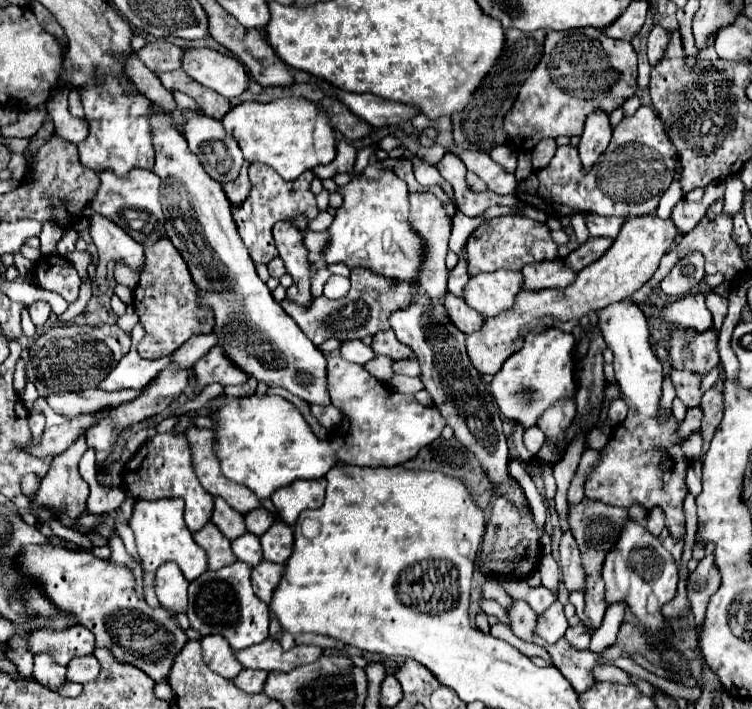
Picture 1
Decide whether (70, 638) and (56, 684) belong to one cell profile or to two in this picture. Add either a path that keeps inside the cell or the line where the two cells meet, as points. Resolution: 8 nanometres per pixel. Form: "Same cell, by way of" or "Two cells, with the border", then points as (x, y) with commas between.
Two cells, with the border (34, 656), (40, 655), (40, 652), (43, 652), (44, 654), (52, 655), (53, 659), (55, 660), (55, 663), (58, 663), (62, 666), (66, 666)

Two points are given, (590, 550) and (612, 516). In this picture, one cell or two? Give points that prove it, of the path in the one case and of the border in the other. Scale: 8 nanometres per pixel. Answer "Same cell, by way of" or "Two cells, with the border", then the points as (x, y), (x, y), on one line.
Same cell, by way of (602, 533)

